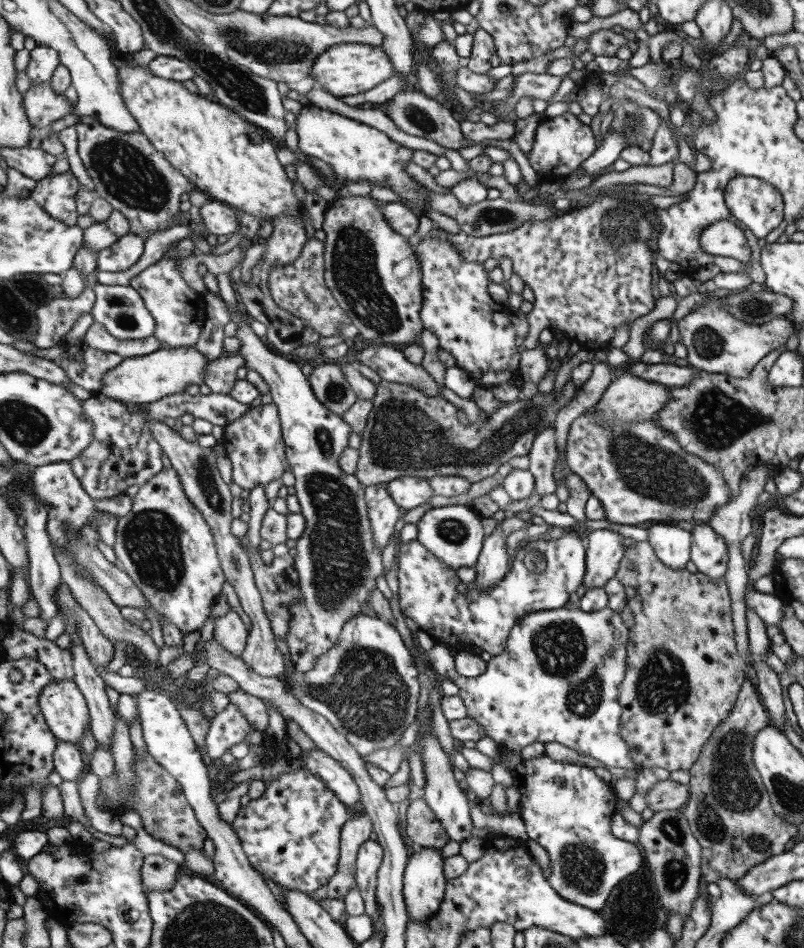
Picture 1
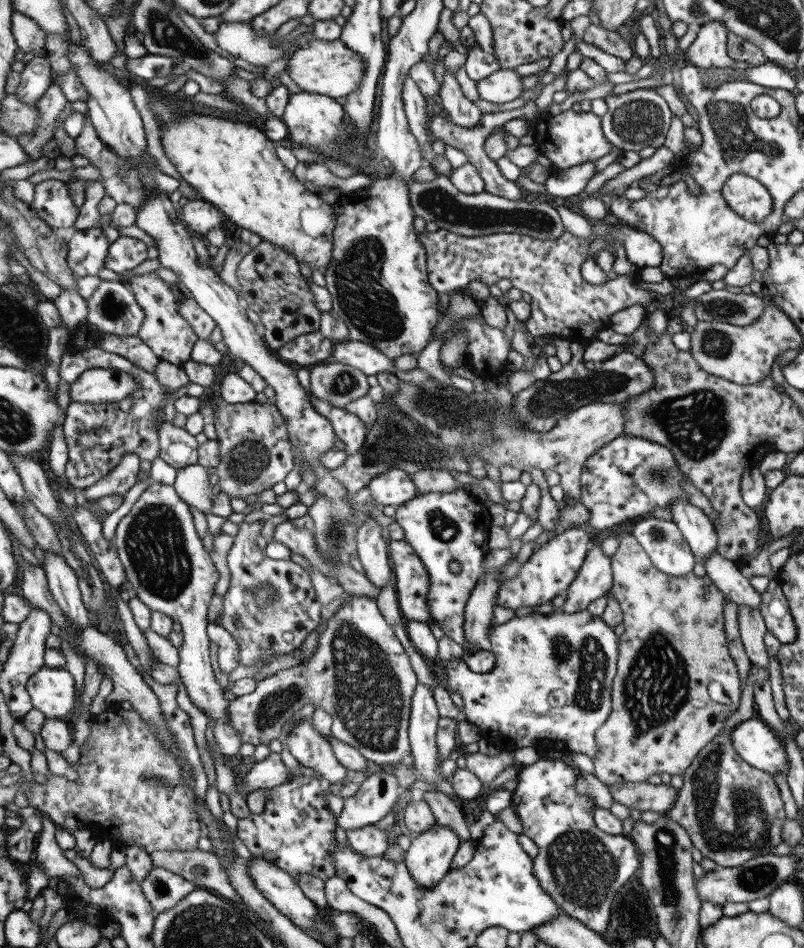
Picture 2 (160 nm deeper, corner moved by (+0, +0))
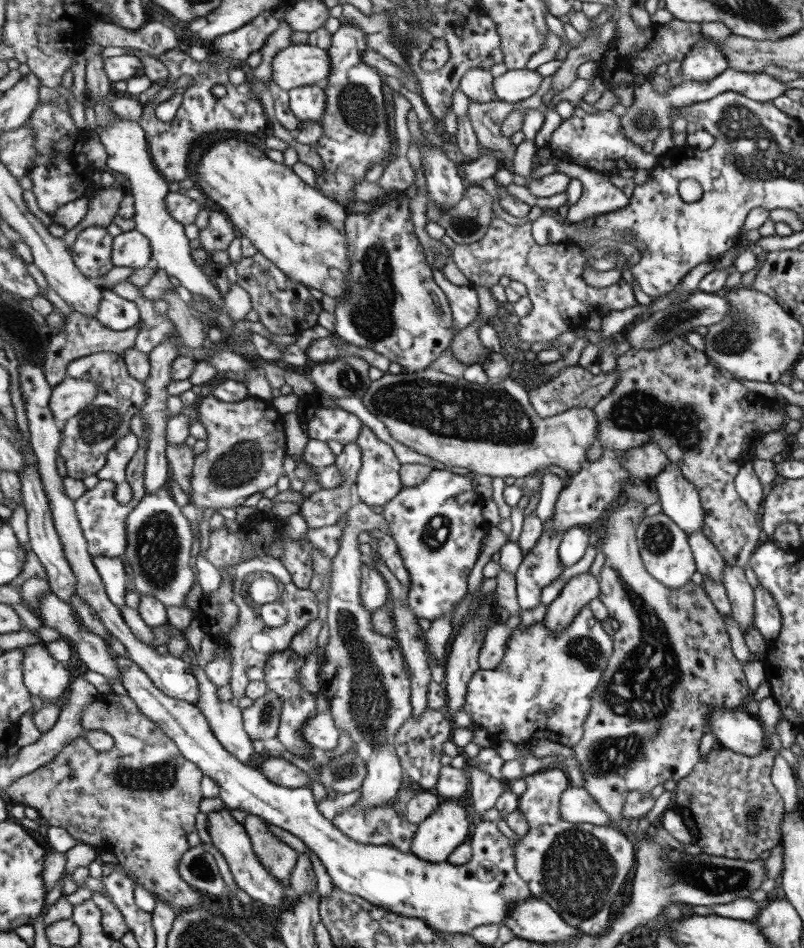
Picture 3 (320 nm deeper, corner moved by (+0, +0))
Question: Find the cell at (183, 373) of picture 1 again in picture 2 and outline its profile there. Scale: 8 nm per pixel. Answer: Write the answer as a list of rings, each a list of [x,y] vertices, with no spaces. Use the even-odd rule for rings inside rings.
[[[91,369],[69,384],[71,402],[89,404],[119,402],[130,397],[138,382],[130,372],[115,369]]]

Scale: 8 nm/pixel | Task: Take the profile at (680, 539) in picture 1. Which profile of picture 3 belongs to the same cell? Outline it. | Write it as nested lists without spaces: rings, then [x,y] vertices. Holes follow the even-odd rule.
[[[665,514],[644,517],[635,530],[635,540],[644,569],[651,578],[658,580],[669,589],[677,589],[691,578],[696,566],[683,533]]]

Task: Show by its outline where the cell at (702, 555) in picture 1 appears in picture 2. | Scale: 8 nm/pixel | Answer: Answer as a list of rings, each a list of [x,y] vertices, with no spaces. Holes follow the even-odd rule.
[[[677,500],[669,508],[671,521],[677,526],[681,537],[689,545],[694,558],[705,560],[716,550],[717,533],[712,522],[690,502]]]

